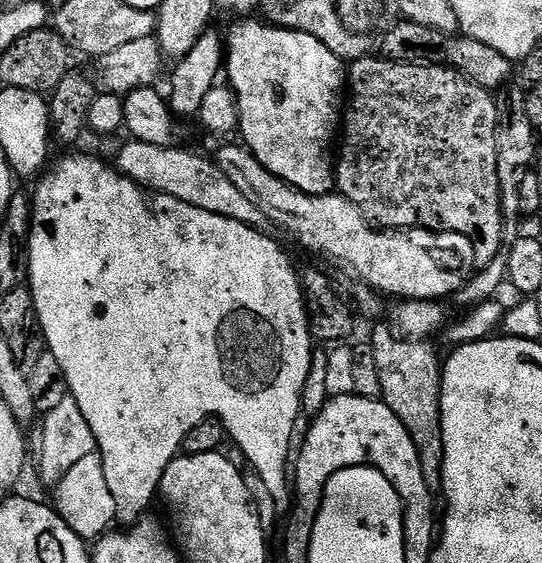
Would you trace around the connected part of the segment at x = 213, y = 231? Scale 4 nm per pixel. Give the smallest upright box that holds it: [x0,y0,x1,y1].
[28,155,312,525]

